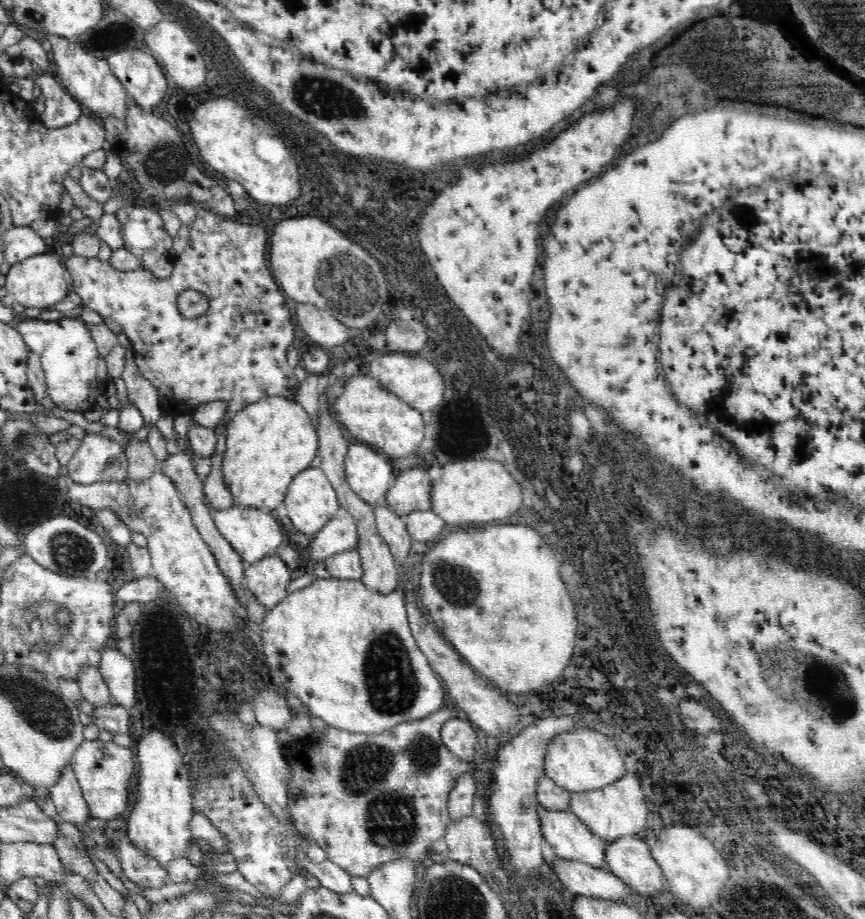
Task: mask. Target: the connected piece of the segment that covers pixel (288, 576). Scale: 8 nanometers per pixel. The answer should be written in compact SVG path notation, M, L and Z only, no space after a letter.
M273 553L245 565L243 577L255 598L270 609L287 595L286 582L292 580L292 566Z

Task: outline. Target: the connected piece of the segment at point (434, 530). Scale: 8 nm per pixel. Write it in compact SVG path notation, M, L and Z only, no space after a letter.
M414 509L405 515L407 529L414 540L426 542L429 538L436 538L446 522L434 509Z

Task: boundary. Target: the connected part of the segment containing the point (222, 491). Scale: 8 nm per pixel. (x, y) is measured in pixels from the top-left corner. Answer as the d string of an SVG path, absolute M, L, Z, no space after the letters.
M226 451L214 453L211 458L210 472L204 478L205 496L210 500L210 505L218 508L226 508L234 502L234 493L228 485L224 464L226 464Z

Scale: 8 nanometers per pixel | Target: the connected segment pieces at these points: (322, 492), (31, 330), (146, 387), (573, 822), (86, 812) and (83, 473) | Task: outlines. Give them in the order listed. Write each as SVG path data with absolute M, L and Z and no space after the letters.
M310 467L298 473L290 483L284 502L287 515L295 528L309 537L320 532L324 525L334 518L340 505L338 493L321 467Z
M14 312L14 330L17 330L28 348L40 355L44 372L46 397L62 410L85 412L96 406L99 396L106 394L106 383L96 375L99 352L90 331L79 317L30 318Z
M131 349L125 353L125 370L120 376L128 390L128 398L133 399L140 412L143 414L143 425L134 435L140 439L146 439L150 434L150 430L156 426L156 421L160 418L162 412L159 407L156 390L152 388L149 382L137 376L133 361Z
M572 810L548 811L540 820L542 834L558 857L612 871L606 859L610 842L593 833Z
M71 766L62 772L58 784L50 790L50 797L57 809L56 817L59 822L82 826L92 820L90 805Z
M88 432L79 442L67 465L69 481L86 484L122 479L127 473L127 458L120 442L100 432Z

